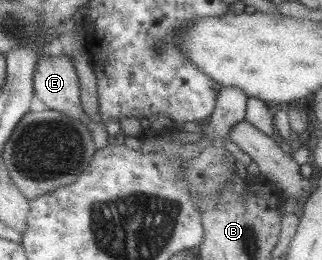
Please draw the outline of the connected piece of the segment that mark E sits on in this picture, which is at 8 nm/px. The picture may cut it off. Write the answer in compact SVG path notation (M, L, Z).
M49 55L36 62L32 78L34 96L51 109L73 119L85 116L80 105L80 85L71 59Z

